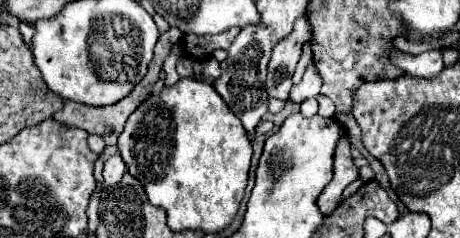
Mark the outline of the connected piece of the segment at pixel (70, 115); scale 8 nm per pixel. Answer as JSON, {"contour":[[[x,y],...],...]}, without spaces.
{"contour":[[[170,29],[170,31],[166,31],[166,33],[158,39],[156,49],[154,49],[152,63],[148,65],[148,73],[144,75],[144,79],[142,79],[120,103],[114,103],[112,107],[88,107],[88,105],[80,105],[80,103],[66,101],[64,107],[62,107],[60,111],[56,111],[52,117],[54,117],[56,121],[64,123],[64,125],[70,125],[70,127],[74,125],[74,127],[80,127],[80,129],[84,129],[84,131],[88,131],[88,133],[98,133],[98,135],[102,135],[102,137],[106,139],[106,145],[116,145],[116,139],[118,139],[118,135],[122,133],[124,123],[128,121],[128,117],[132,115],[132,111],[136,111],[136,107],[138,107],[144,99],[148,99],[148,95],[150,95],[150,91],[152,91],[152,85],[158,81],[158,75],[160,75],[160,71],[162,71],[162,63],[164,63],[164,59],[170,55],[172,45],[174,45],[178,39],[182,39],[182,31],[178,31],[178,29]]]}

